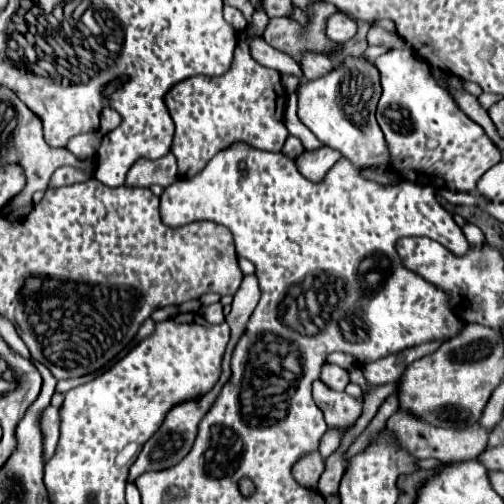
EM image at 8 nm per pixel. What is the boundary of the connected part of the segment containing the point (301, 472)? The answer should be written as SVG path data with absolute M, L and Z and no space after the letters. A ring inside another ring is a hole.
M309 453L293 465L295 481L309 489L317 489L317 481L319 481L321 473L323 473L323 459L319 453Z

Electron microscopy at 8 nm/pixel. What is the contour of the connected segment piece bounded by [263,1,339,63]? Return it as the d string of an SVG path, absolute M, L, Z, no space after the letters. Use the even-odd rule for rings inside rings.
M317 1L317 3L309 3L307 11L309 11L309 13L307 13L307 25L301 25L301 23L295 21L293 17L273 17L273 19L269 19L269 23L267 23L265 31L263 31L263 39L265 39L271 47L279 49L281 53L287 53L287 55L293 57L297 63L301 63L303 55L309 53L309 51L311 51L311 53L321 53L321 55L329 57L331 53L335 53L335 51L339 49L339 43L329 41L329 37L325 37L325 21L327 21L333 13L337 13L337 7L335 7L335 5L329 5L329 3L325 3L325 1Z

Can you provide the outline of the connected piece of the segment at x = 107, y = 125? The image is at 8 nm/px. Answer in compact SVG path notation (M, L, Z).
M105 107L103 113L101 113L101 127L99 127L99 131L105 135L105 133L113 131L119 125L121 125L121 115L115 113L111 107Z

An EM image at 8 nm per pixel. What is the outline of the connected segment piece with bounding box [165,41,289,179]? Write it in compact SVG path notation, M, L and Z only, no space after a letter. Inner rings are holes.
M239 41L231 69L219 77L189 77L177 83L165 103L175 121L171 153L179 163L179 177L187 179L205 169L213 155L235 141L245 141L263 151L281 151L289 131L285 129L287 93L275 69L259 65L249 55L247 41Z

